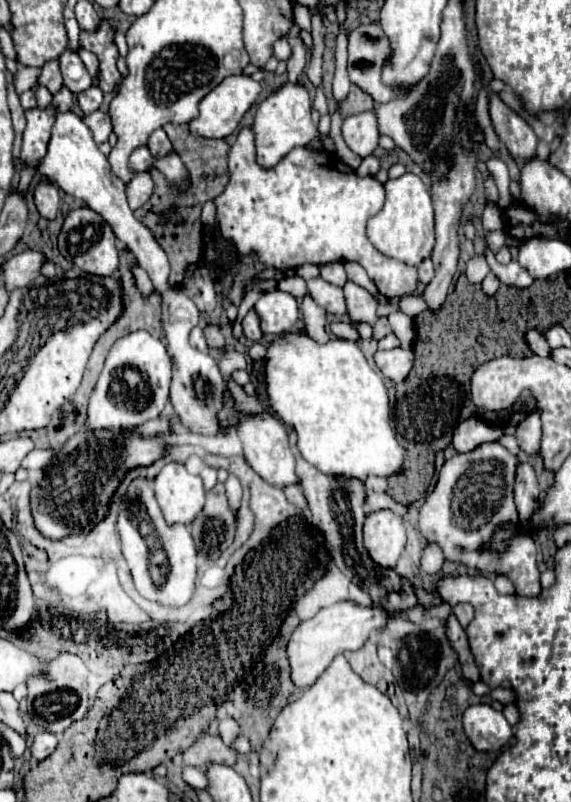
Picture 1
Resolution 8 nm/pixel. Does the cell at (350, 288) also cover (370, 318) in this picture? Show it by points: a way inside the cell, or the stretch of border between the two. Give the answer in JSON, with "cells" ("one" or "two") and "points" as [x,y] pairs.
{"cells":"one","points":[[351,308]]}

